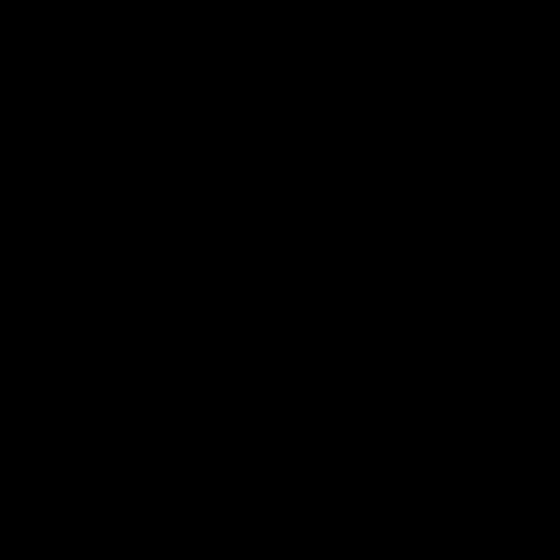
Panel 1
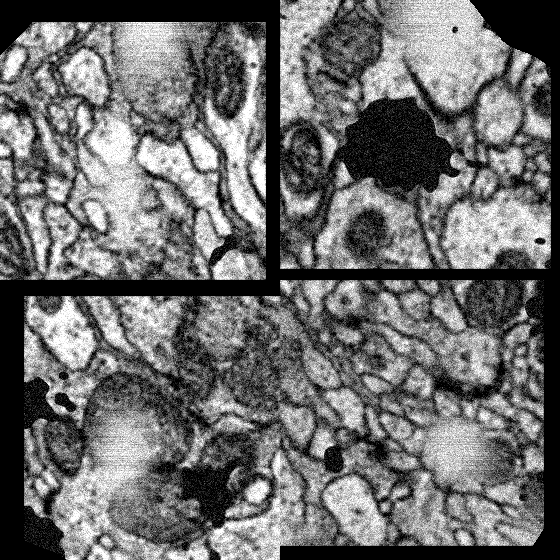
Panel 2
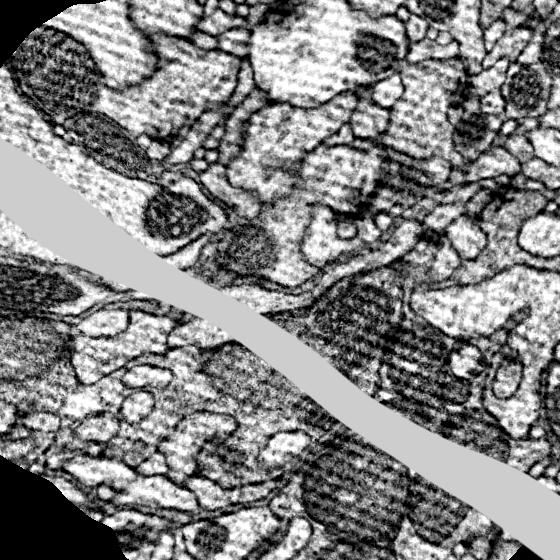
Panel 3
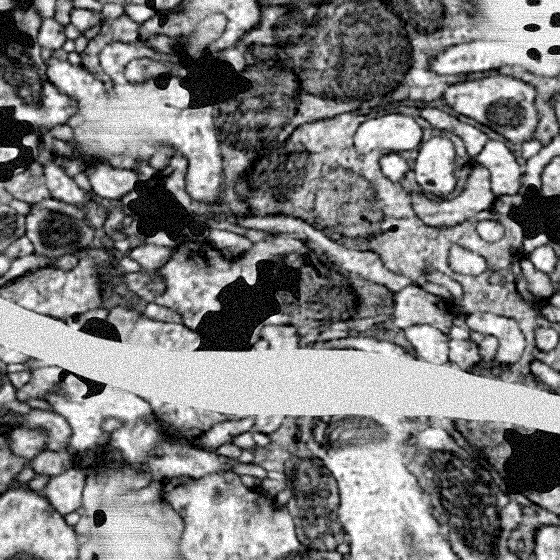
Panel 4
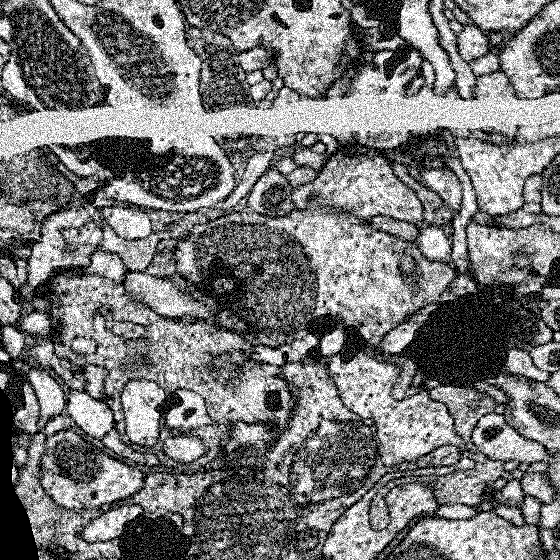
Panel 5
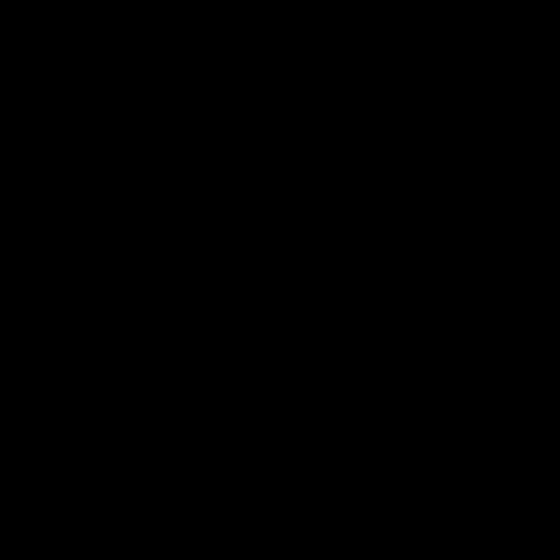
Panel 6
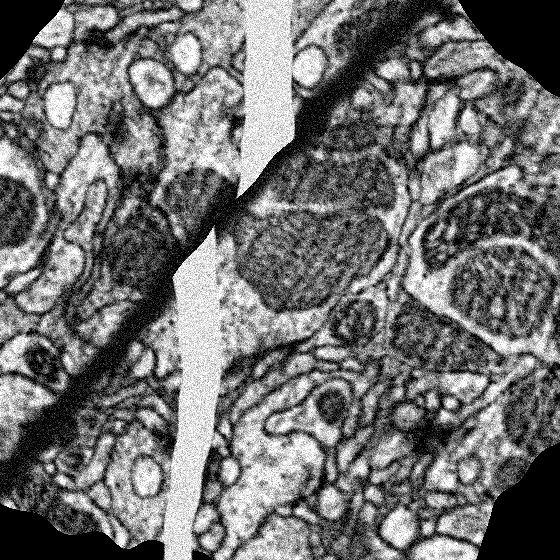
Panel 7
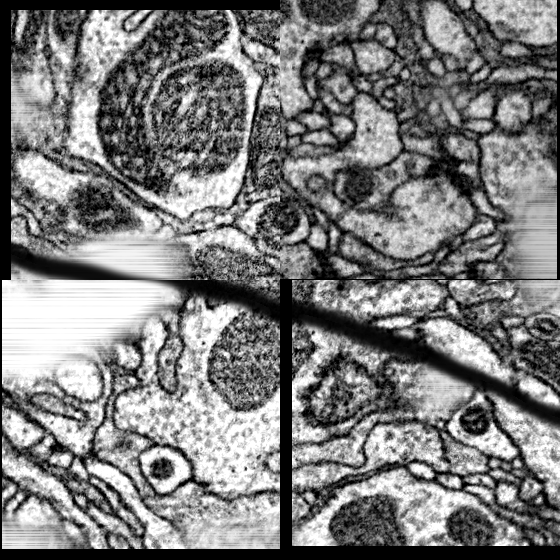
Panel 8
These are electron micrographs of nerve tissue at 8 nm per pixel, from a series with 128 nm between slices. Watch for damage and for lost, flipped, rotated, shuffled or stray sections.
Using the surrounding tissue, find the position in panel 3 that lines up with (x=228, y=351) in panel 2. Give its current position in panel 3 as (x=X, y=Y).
(x=327, y=350)

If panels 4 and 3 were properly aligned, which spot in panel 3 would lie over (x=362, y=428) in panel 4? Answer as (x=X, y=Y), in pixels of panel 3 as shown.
(x=145, y=234)

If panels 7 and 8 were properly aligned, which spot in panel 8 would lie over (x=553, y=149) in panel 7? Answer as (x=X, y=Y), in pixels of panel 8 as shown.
(x=43, y=132)

